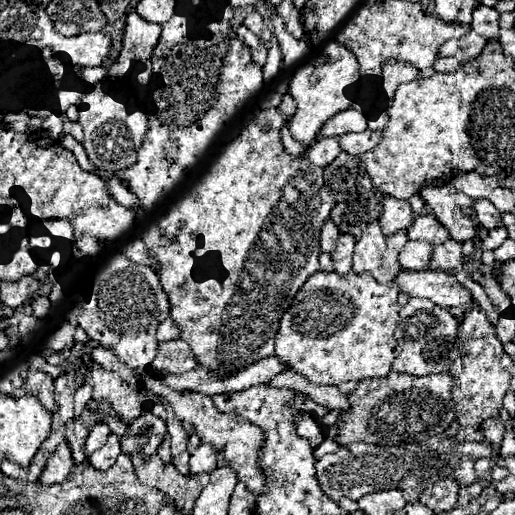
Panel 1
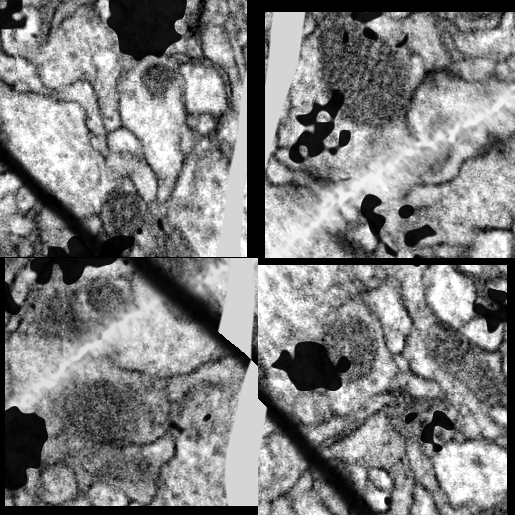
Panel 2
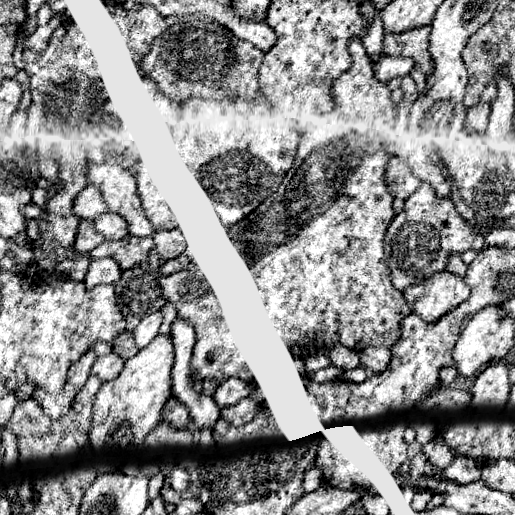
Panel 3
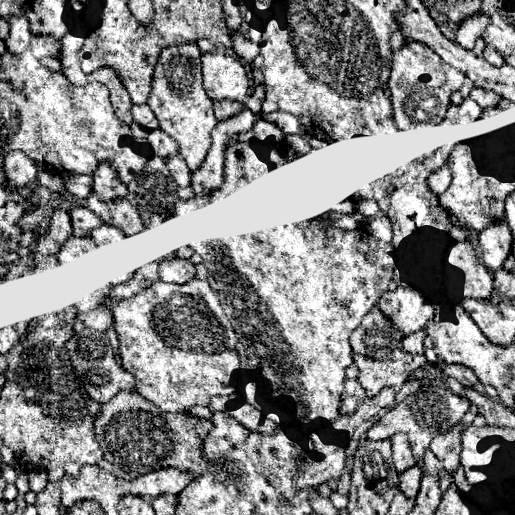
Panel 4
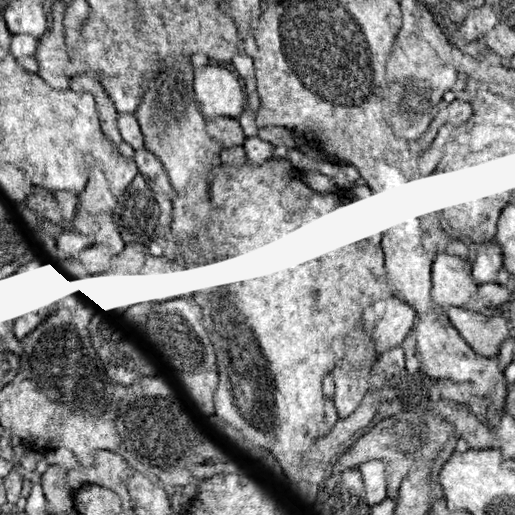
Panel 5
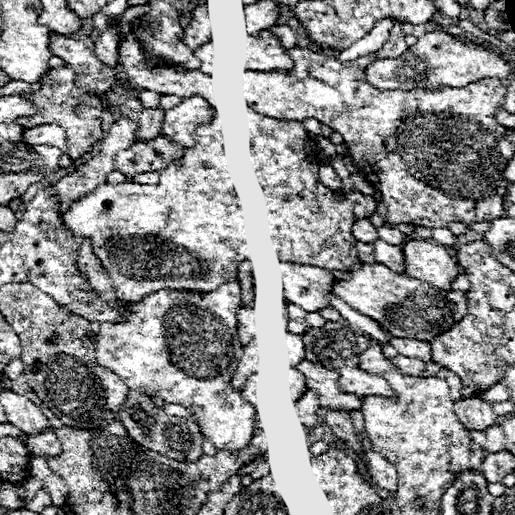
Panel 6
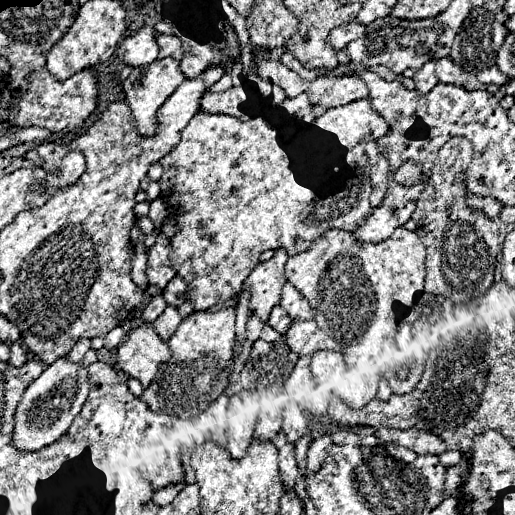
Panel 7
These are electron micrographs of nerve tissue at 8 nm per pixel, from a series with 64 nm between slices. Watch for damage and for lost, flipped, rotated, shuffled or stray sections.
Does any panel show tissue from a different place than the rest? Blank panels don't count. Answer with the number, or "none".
none

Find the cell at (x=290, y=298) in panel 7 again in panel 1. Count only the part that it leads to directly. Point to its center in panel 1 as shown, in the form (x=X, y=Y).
(x=342, y=261)

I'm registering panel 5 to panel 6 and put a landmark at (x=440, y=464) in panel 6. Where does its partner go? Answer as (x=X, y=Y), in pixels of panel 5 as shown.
(x=6, y=110)

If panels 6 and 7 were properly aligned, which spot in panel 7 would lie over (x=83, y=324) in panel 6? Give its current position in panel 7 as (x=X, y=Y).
(x=419, y=215)

